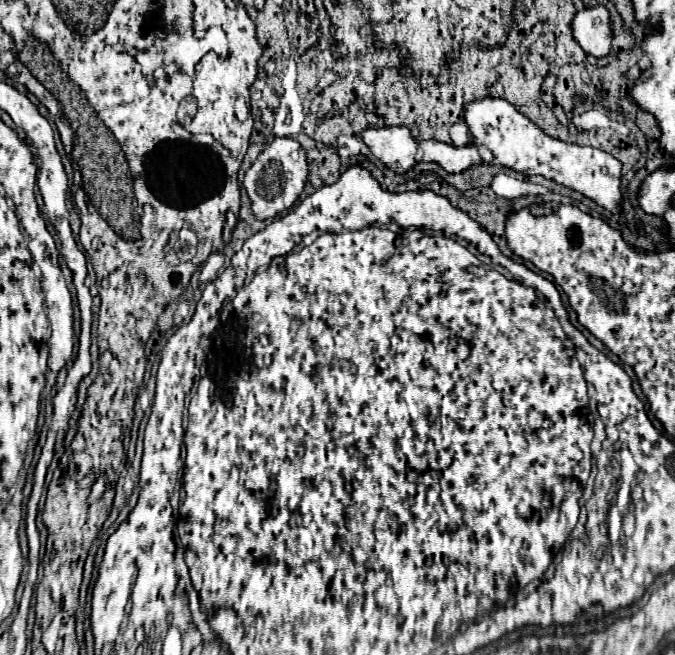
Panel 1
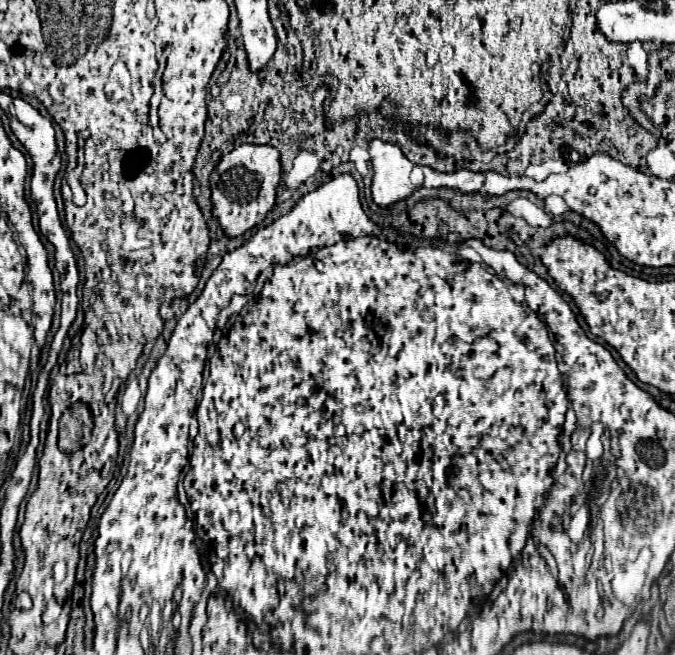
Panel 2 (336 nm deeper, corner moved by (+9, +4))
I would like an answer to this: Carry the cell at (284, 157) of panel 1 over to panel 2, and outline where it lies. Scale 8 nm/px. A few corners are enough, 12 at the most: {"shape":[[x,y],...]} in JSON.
{"shape":[[243,143],[209,185],[227,237],[265,221],[281,177],[279,151]]}

